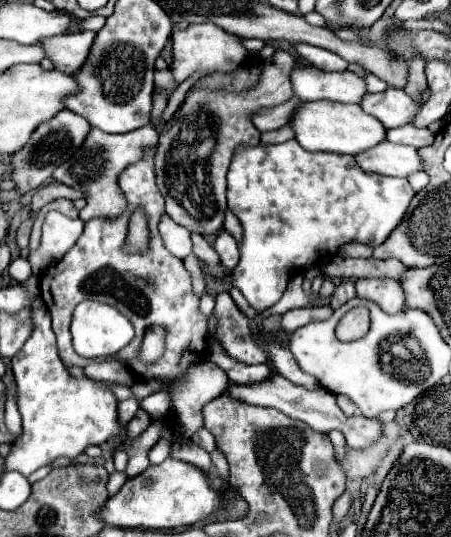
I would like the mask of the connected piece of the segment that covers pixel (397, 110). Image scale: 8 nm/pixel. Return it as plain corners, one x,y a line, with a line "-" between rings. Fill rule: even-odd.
387,88
385,92
379,94
365,94
361,108
379,118
387,128
397,128
411,124
415,114
419,112
417,102
399,88

